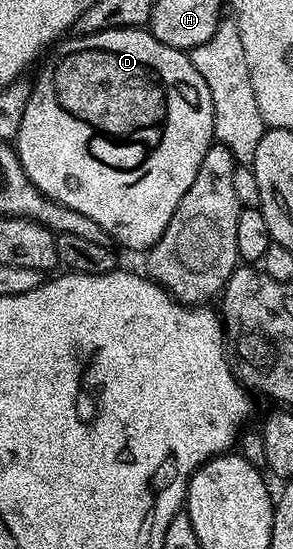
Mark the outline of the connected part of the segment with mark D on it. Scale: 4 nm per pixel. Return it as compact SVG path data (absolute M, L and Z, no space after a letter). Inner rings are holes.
M125 27L70 38L63 38L53 48L55 51L50 59L50 67L39 73L38 80L33 80L28 105L24 109L24 121L20 121L16 140L18 160L28 181L32 181L32 185L40 189L40 193L84 217L92 217L92 221L96 221L96 225L100 225L100 229L104 229L104 233L108 233L119 248L131 247L134 251L145 252L154 247L156 241L160 241L164 229L168 229L168 221L172 221L172 213L176 213L180 197L184 197L192 181L196 181L196 169L200 169L204 153L208 153L208 149L215 142L212 93L208 93L208 85L204 85L204 77L196 73L196 65L192 65L189 54L177 51L172 45L164 45L164 41L156 41L156 37L151 35L149 30Z

